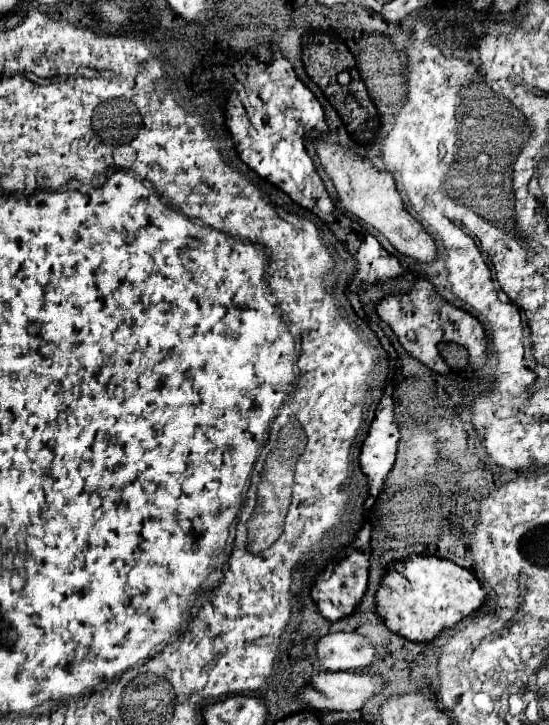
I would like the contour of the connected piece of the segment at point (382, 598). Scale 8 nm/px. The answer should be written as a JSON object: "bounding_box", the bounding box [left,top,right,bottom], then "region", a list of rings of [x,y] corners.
{"bounding_box":[377,556,489,642],"region":[[[411,556],[411,564],[397,562],[377,590],[377,612],[395,634],[411,642],[433,642],[443,630],[453,628],[489,600],[479,580],[451,560]]]}

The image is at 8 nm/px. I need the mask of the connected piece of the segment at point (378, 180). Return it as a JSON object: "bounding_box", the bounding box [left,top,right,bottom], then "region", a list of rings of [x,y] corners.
{"bounding_box":[317,142,437,264],"region":[[[317,142],[317,154],[321,158],[321,164],[325,166],[327,176],[333,180],[337,194],[339,194],[339,200],[341,200],[341,206],[345,210],[349,210],[359,220],[363,220],[369,226],[373,226],[375,230],[379,230],[399,254],[409,256],[409,258],[419,260],[419,262],[425,262],[425,264],[429,264],[437,258],[437,246],[435,246],[433,238],[403,208],[401,196],[399,196],[389,172],[375,170],[367,160],[353,156],[347,148],[341,148],[337,144]]]}

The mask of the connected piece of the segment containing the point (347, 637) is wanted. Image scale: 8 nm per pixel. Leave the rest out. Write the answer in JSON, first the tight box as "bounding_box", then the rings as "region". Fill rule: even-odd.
{"bounding_box":[317,632,375,670],"region":[[[333,632],[319,640],[317,656],[327,670],[359,670],[373,662],[375,646],[361,634]]]}

